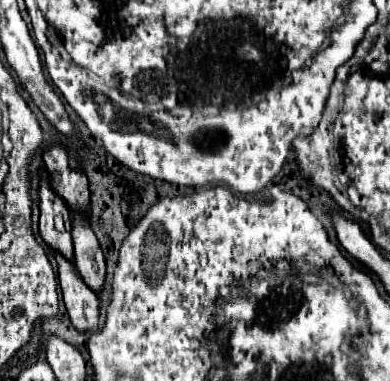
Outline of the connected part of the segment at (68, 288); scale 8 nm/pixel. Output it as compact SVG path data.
M56 254L56 260L58 260L62 298L68 316L72 320L72 326L76 326L76 330L82 334L98 330L98 318L100 318L98 296L84 284L74 264L70 264L60 254Z

